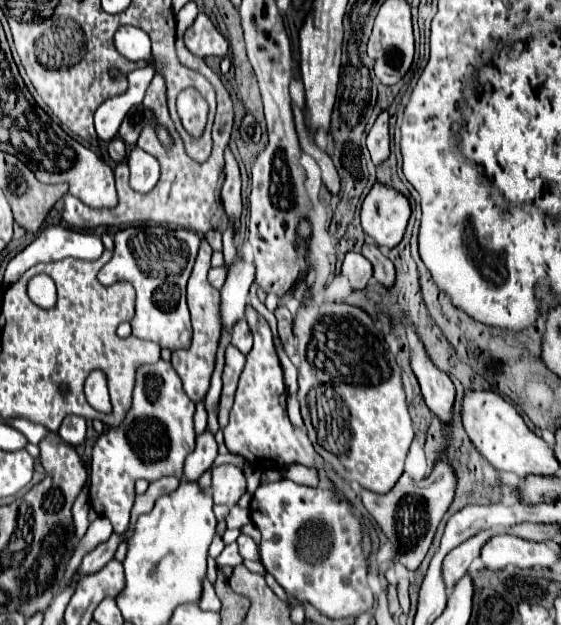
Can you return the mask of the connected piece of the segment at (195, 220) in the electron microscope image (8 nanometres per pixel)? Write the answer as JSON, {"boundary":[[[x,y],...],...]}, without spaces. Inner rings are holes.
{"boundary":[[[179,37],[177,39],[177,55],[179,55],[179,61],[189,67],[189,69],[195,69],[199,73],[203,73],[211,85],[215,87],[219,99],[217,99],[217,113],[215,113],[215,145],[213,145],[213,153],[211,157],[205,161],[205,163],[197,163],[193,161],[183,145],[181,145],[181,138],[177,133],[174,122],[169,117],[169,111],[167,111],[167,103],[165,103],[165,83],[163,83],[163,77],[161,75],[155,75],[147,93],[145,93],[145,99],[143,99],[143,107],[149,109],[153,113],[153,121],[149,125],[143,127],[137,146],[140,146],[143,150],[151,153],[159,165],[161,165],[161,177],[159,177],[159,183],[155,185],[153,191],[141,195],[141,193],[135,193],[134,190],[129,189],[129,168],[126,162],[119,163],[115,170],[115,183],[117,187],[117,193],[119,193],[119,203],[117,207],[111,211],[111,209],[89,209],[87,205],[83,205],[81,201],[77,201],[77,197],[73,195],[65,195],[63,201],[63,211],[61,211],[61,221],[69,227],[77,227],[77,229],[89,229],[89,227],[99,227],[99,225],[131,225],[131,221],[155,221],[159,225],[167,223],[169,227],[183,227],[183,229],[191,229],[191,231],[197,231],[199,235],[209,229],[215,229],[219,227],[219,231],[223,233],[225,231],[225,225],[227,225],[227,215],[225,215],[225,209],[223,209],[223,203],[221,203],[221,185],[223,185],[223,179],[225,179],[225,161],[223,161],[223,151],[225,151],[225,145],[229,143],[229,135],[231,135],[231,127],[233,127],[233,103],[231,103],[231,97],[225,89],[225,85],[221,83],[221,79],[205,65],[205,61],[201,57],[195,57],[183,43],[183,39]],[[153,123],[161,123],[169,135],[173,137],[173,145],[171,147],[165,147],[163,143],[159,143],[159,137],[155,135],[155,127]]]}

